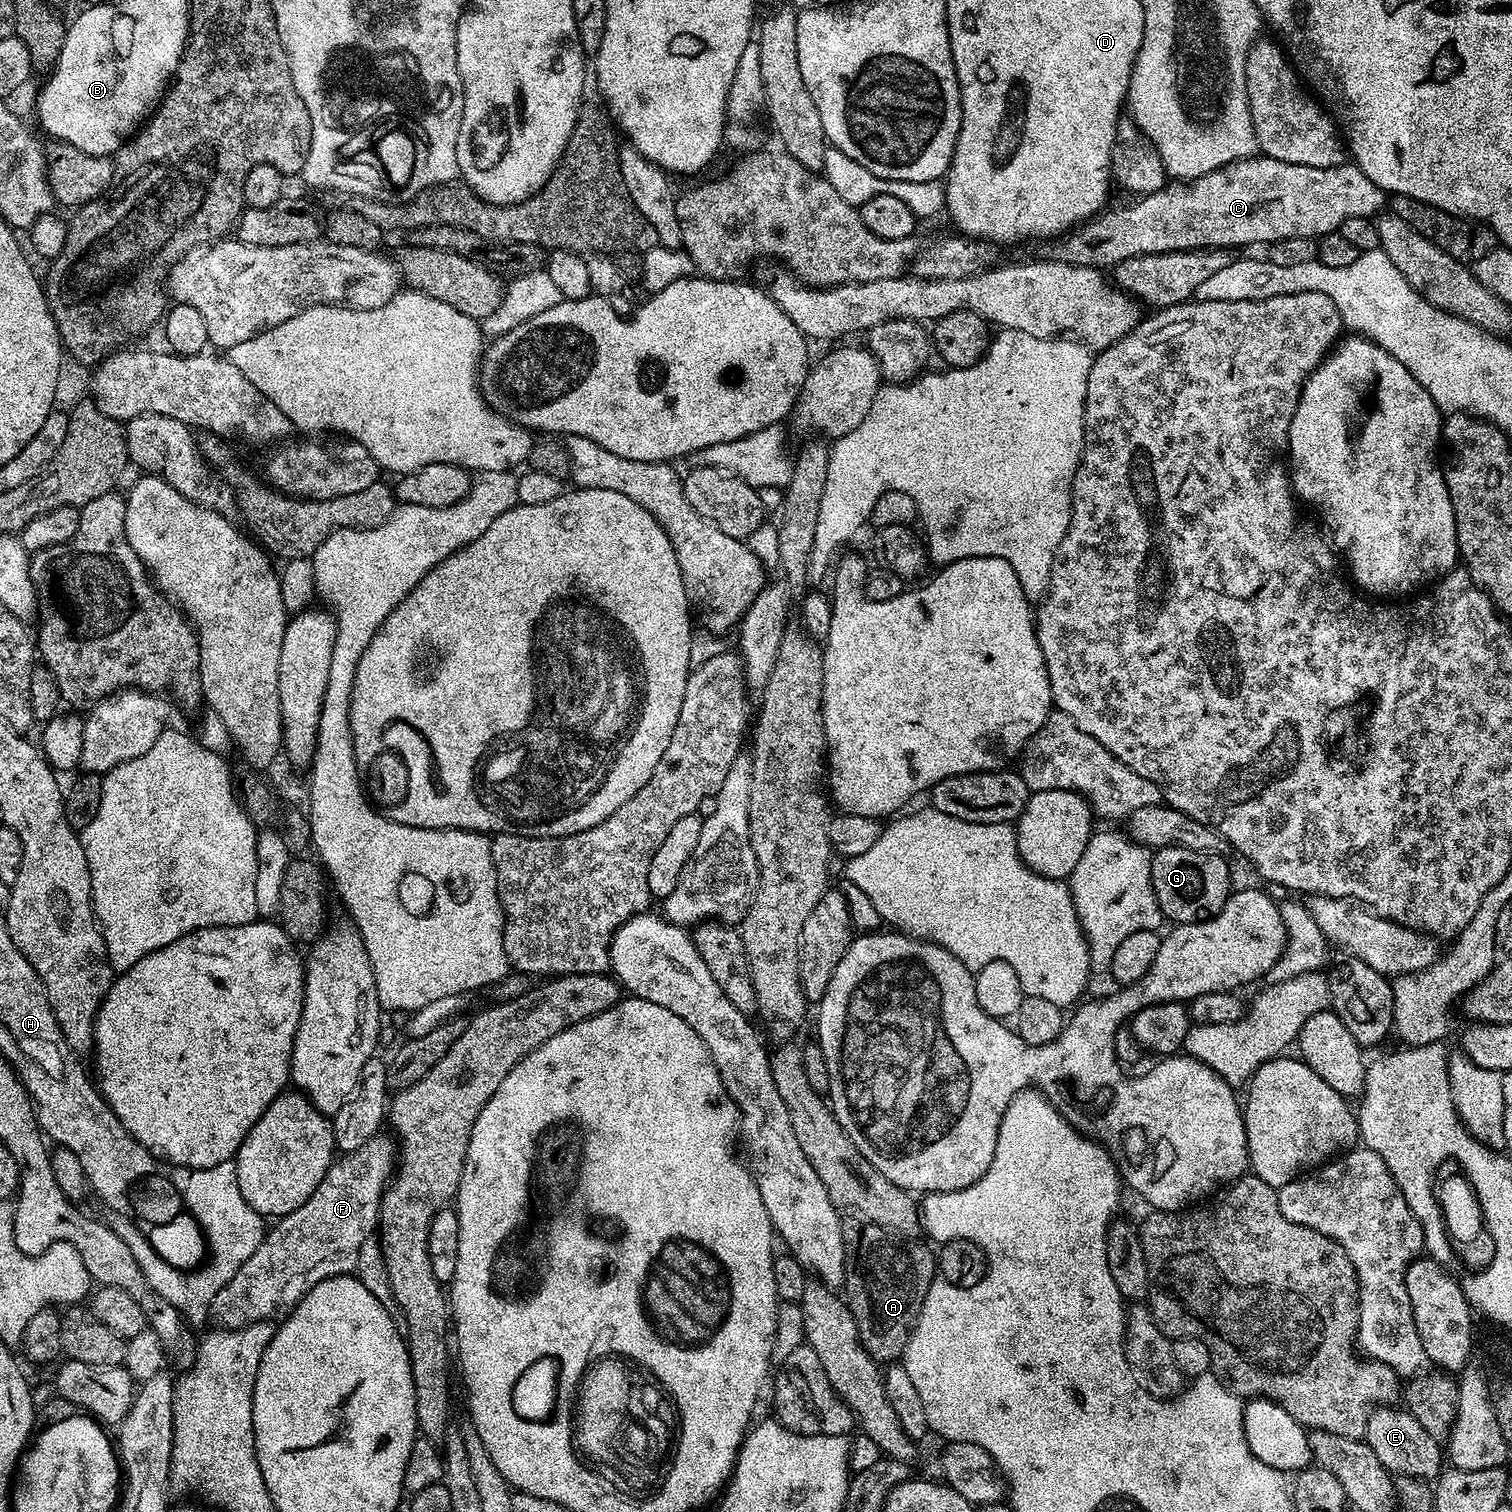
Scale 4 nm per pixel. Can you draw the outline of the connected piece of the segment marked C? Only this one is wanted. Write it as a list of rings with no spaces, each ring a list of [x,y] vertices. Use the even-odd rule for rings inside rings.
[[[1257,154],[1255,156],[1247,156],[1244,160],[1236,160],[1224,168],[1214,170],[1210,174],[1202,174],[1198,178],[1187,182],[1165,183],[1164,187],[1157,190],[1157,192],[1151,192],[1149,196],[1141,196],[1133,199],[1133,201],[1133,204],[1128,204],[1125,208],[1109,207],[1107,210],[1101,210],[1097,212],[1095,216],[1091,216],[1090,219],[1084,221],[1084,223],[1076,225],[1071,232],[1065,232],[1063,236],[1055,241],[1055,259],[1061,260],[1066,264],[1081,264],[1087,268],[1108,270],[1120,264],[1126,258],[1145,256],[1146,254],[1194,252],[1202,248],[1227,248],[1229,250],[1237,250],[1236,248],[1244,248],[1247,244],[1264,244],[1263,246],[1271,246],[1274,242],[1285,240],[1286,238],[1302,238],[1303,236],[1319,238],[1327,232],[1339,230],[1339,228],[1343,226],[1346,218],[1362,218],[1363,216],[1372,218],[1377,214],[1383,213],[1386,208],[1386,193],[1374,182],[1370,182],[1370,178],[1366,178],[1366,174],[1362,174],[1362,170],[1352,162],[1345,162],[1338,166],[1330,166],[1329,168],[1319,168],[1318,166],[1298,166],[1290,162],[1278,162],[1278,158],[1270,158],[1263,154]]]

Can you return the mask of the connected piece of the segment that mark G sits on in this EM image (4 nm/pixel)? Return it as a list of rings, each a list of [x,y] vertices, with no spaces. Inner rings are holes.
[[[1168,845],[1152,852],[1152,885],[1161,917],[1173,925],[1195,924],[1201,918],[1221,912],[1233,887],[1223,855],[1202,850],[1186,850]]]

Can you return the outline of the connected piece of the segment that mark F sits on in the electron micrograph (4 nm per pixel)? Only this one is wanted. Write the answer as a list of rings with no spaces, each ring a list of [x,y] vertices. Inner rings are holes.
[[[377,1134],[358,1150],[333,1159],[326,1178],[298,1210],[279,1217],[263,1242],[242,1262],[238,1274],[218,1290],[210,1316],[224,1330],[239,1330],[259,1320],[279,1321],[293,1312],[305,1292],[331,1276],[356,1271],[358,1250],[377,1231],[380,1198],[398,1163],[398,1144],[391,1135]]]

